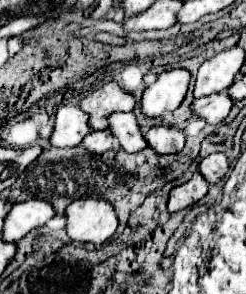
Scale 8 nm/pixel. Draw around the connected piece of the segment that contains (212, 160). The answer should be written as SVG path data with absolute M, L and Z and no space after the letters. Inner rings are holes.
M212 153L212 155L208 155L208 157L204 157L200 161L198 169L200 169L202 177L210 185L214 185L214 183L218 183L218 181L222 181L226 177L226 173L230 169L230 163L228 163L228 159L226 159L224 153Z

